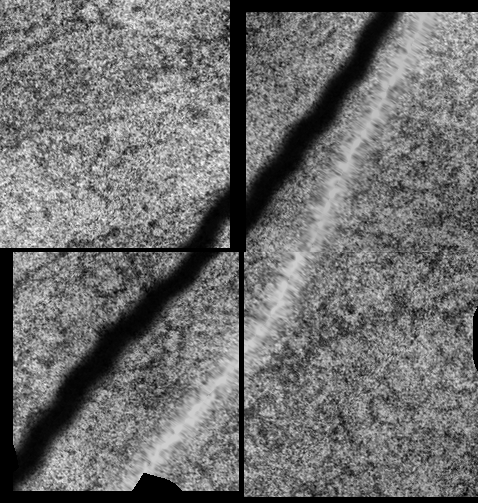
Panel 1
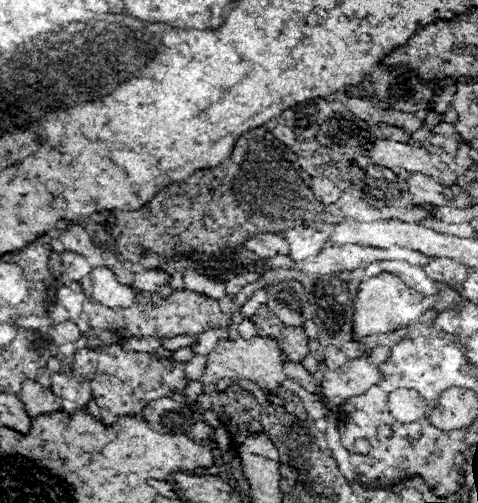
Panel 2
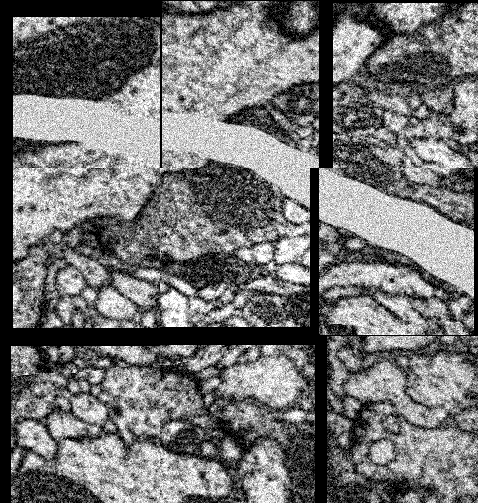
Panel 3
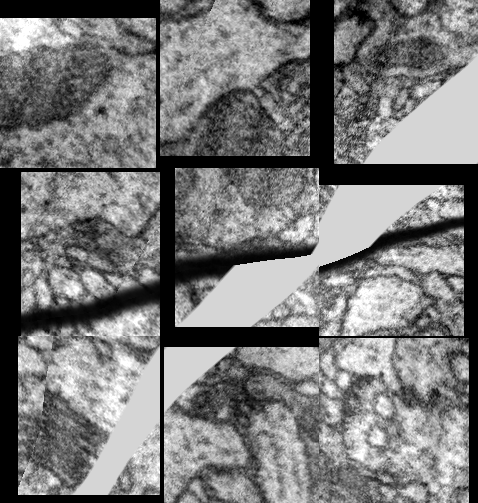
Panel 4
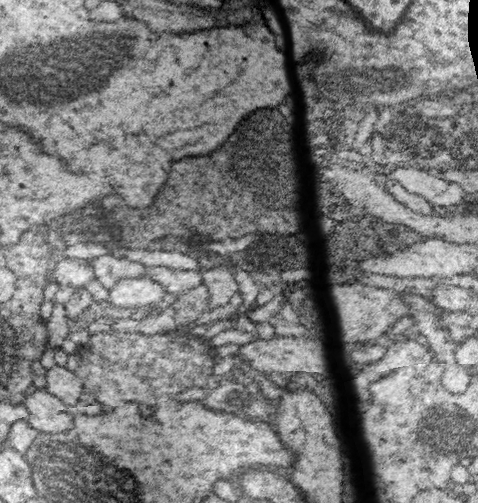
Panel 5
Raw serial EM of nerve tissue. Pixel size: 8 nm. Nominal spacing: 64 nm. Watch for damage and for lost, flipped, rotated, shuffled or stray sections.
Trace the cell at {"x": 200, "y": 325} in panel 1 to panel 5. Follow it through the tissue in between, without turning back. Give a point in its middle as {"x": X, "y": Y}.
{"x": 299, "y": 359}

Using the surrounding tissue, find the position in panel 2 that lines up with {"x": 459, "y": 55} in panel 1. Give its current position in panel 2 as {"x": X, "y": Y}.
{"x": 470, "y": 68}

